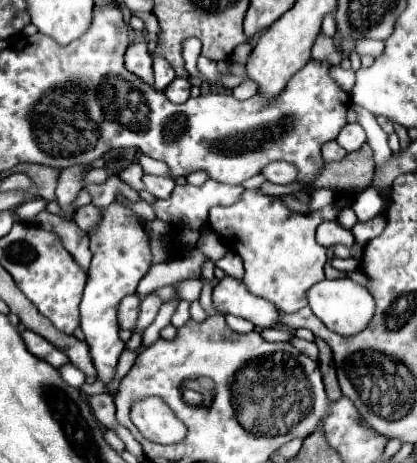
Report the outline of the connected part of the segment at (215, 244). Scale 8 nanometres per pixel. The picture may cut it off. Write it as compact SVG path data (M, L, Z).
M208 231L206 235L200 237L198 249L200 249L208 259L212 259L212 261L218 261L218 259L224 257L224 253L228 251L226 245L222 243L220 235L214 235L214 231Z

